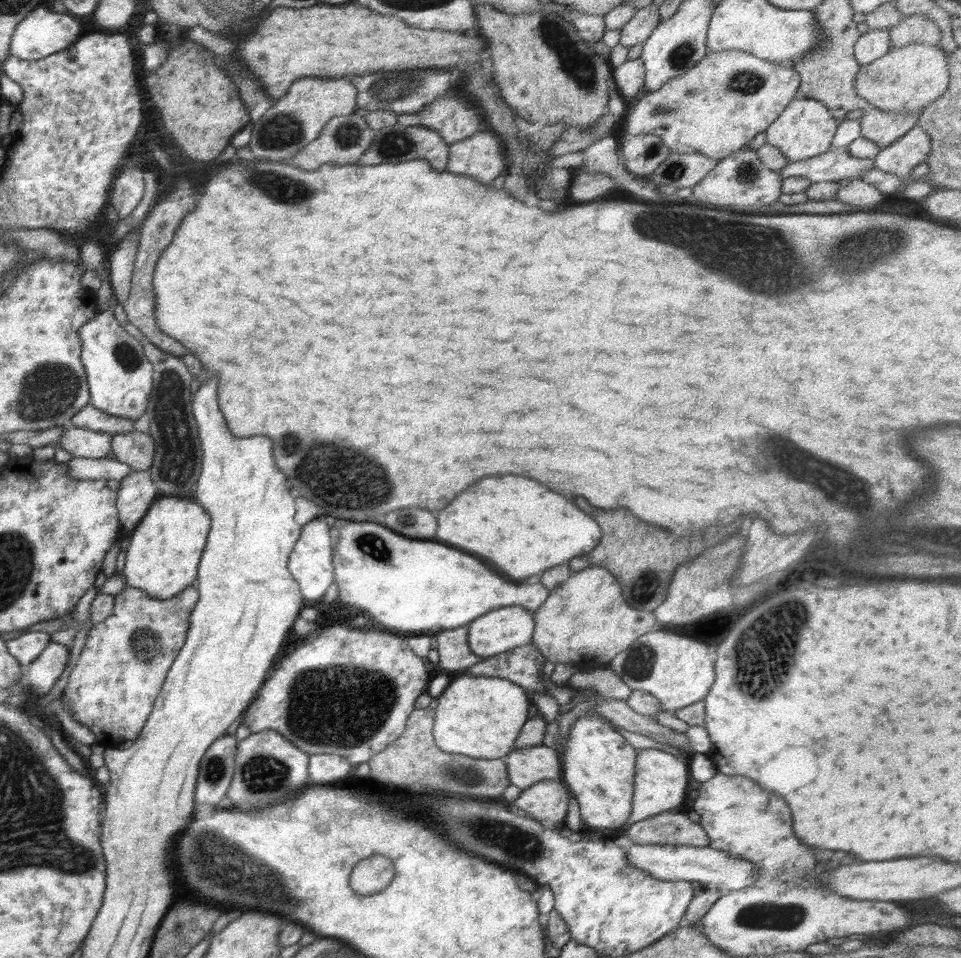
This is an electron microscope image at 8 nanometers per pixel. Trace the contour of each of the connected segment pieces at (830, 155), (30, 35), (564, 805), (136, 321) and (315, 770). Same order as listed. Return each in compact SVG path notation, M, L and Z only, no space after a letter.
M834 148L818 156L792 161L788 166L778 170L780 176L785 179L789 176L803 176L811 183L837 182L840 179L856 179L869 168L873 168L874 158L854 158L843 150Z
M51 5L38 6L31 12L21 25L16 28L10 54L20 59L41 59L55 52L67 49L82 36L82 27L70 14L57 14L51 10Z
M560 780L536 782L522 789L518 798L510 805L513 809L541 821L562 822L568 812L570 791Z
M178 180L176 188L172 194L167 193L151 207L147 217L141 228L140 242L136 260L134 261L134 274L132 274L131 287L129 297L123 304L125 322L134 331L140 331L154 346L160 350L169 352L177 357L183 357L187 354L186 348L178 342L176 338L172 338L168 334L164 334L157 327L155 321L155 294L153 291L153 270L155 264L160 258L162 251L172 242L174 233L177 231L177 226L182 222L182 219L193 208L196 208L198 194L194 190L194 186L188 180Z
M311 754L309 761L308 772L314 784L334 784L352 774L352 765L346 758L335 754Z

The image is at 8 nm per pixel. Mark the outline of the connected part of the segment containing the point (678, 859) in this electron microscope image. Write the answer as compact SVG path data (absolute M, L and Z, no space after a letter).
M633 844L627 850L625 859L630 866L636 866L643 872L647 872L652 878L665 881L690 881L703 888L726 888L728 892L738 892L761 877L759 876L761 872L757 868L753 868L753 864L749 860L738 858L710 846L700 848L696 846Z

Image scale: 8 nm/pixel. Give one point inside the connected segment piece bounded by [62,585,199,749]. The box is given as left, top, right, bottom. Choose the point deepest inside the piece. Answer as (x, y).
(112, 689)

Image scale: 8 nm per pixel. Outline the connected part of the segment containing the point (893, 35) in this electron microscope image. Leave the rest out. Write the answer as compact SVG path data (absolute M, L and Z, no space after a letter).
M905 16L898 26L889 30L892 48L902 48L911 44L938 46L941 32L934 22L924 16Z

